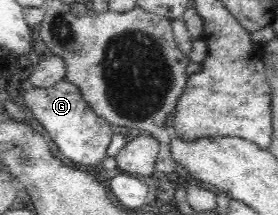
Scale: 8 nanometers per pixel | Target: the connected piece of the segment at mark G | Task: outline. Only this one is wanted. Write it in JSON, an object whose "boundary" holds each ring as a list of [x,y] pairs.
{"boundary":[[[63,78],[48,88],[33,86],[24,94],[24,103],[46,129],[64,157],[72,163],[90,166],[99,172],[101,161],[107,157],[108,147],[117,130],[94,112],[76,85]]]}

